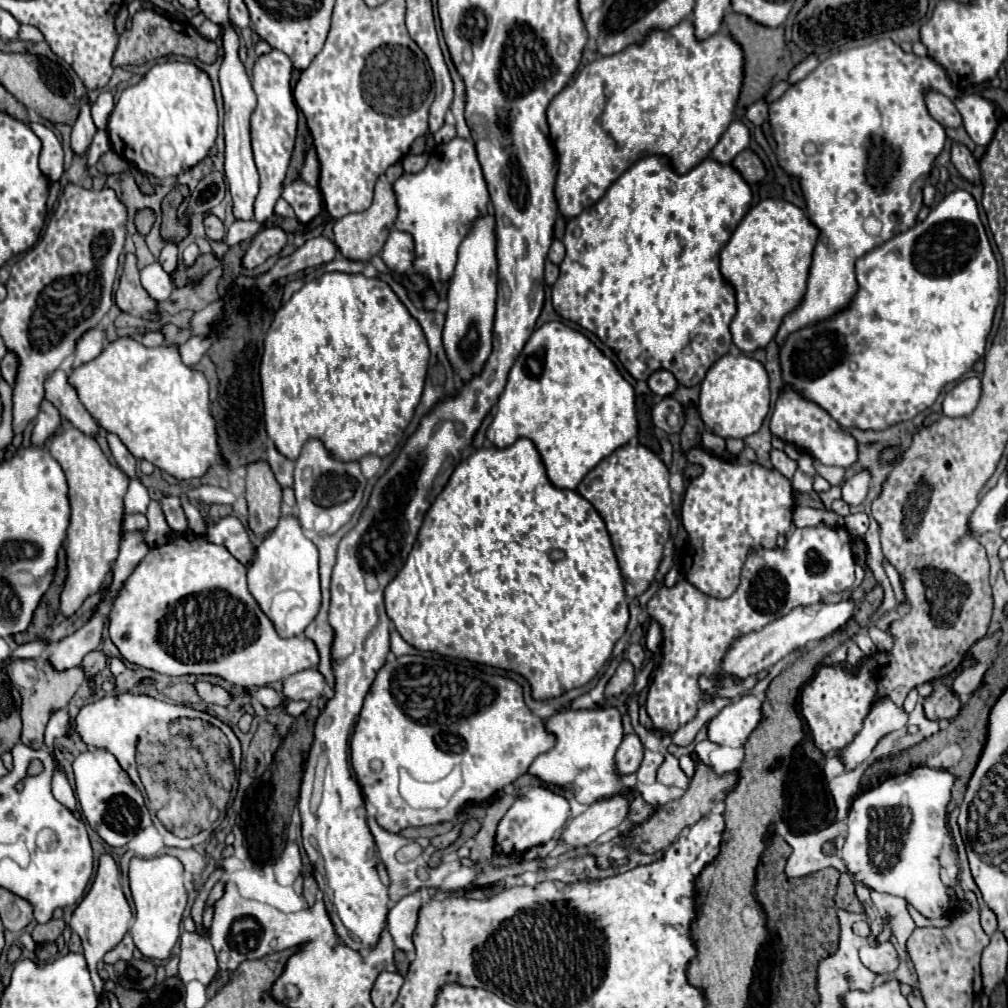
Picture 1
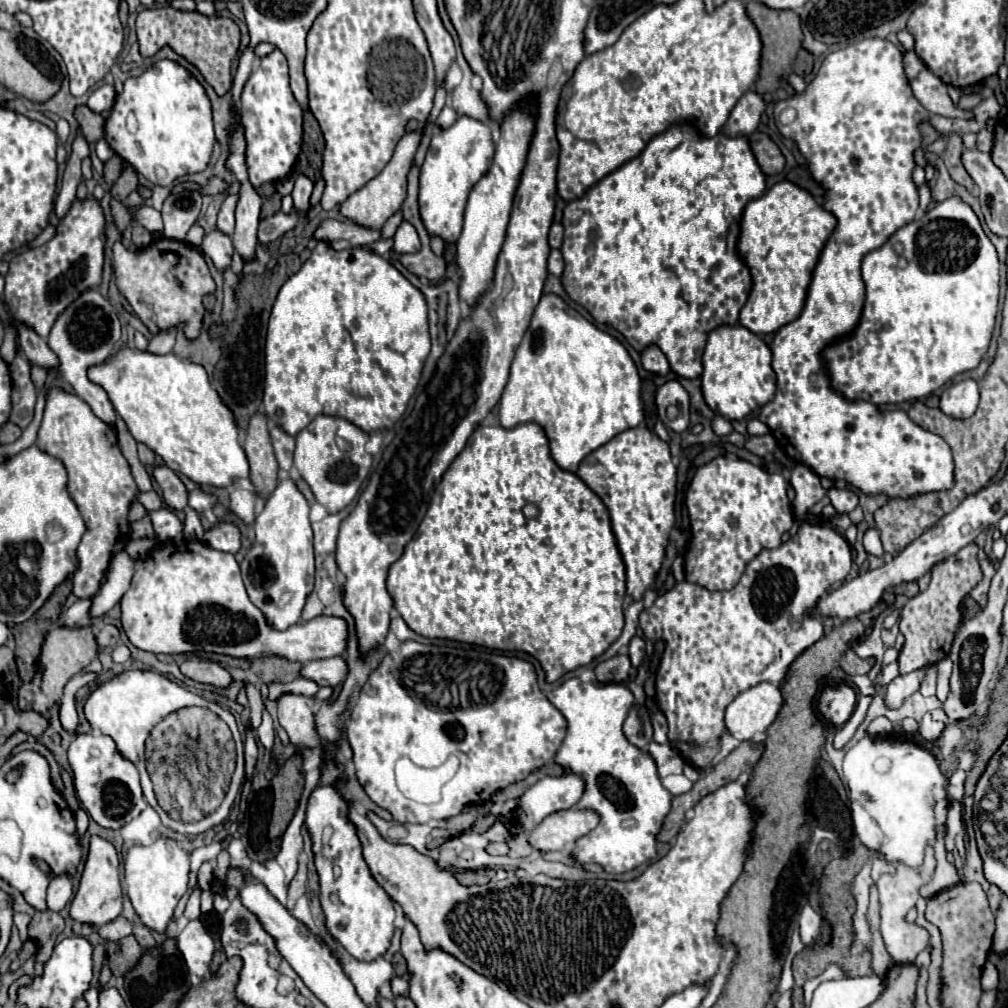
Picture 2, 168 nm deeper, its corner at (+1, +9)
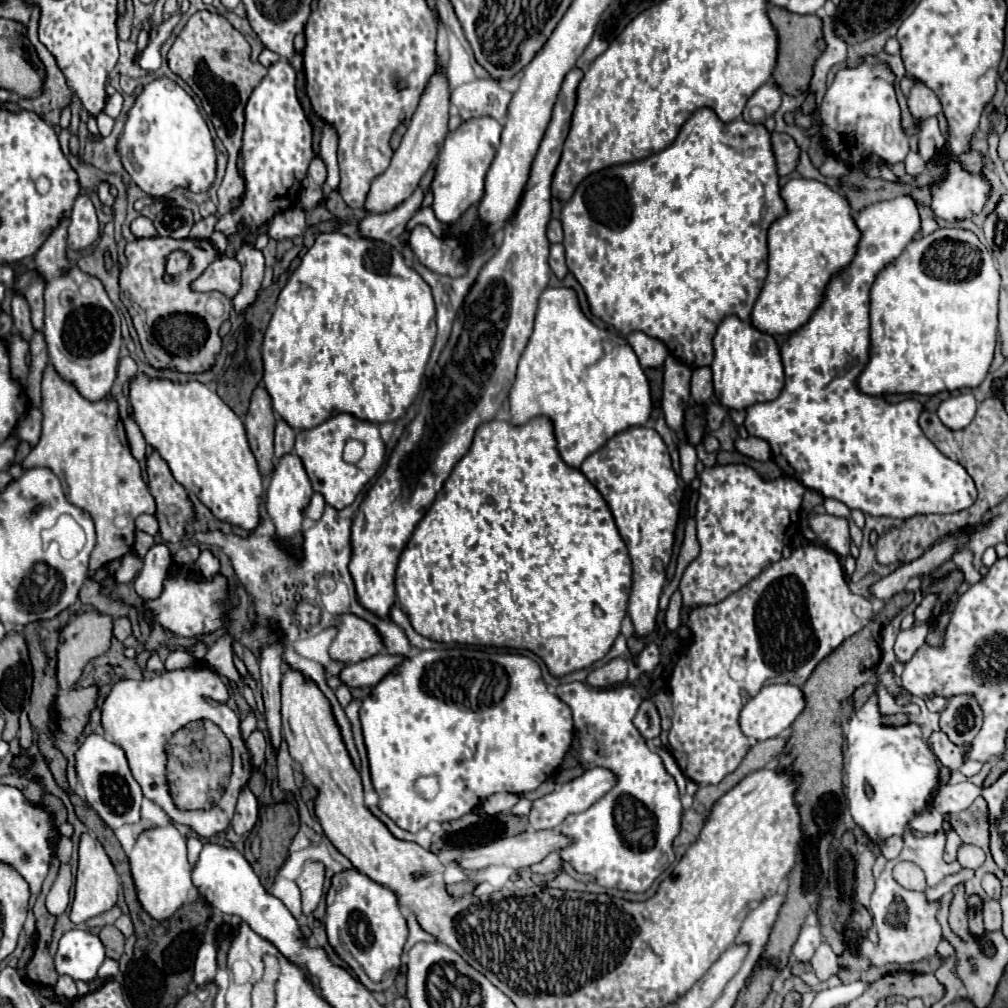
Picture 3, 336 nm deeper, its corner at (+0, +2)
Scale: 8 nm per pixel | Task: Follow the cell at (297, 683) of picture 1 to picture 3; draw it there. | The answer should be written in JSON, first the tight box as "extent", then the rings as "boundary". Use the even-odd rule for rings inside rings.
{"extent":[340,653,406,687],"boundary":[[[378,653],[366,661],[350,663],[342,669],[340,677],[348,687],[366,687],[376,685],[380,679],[384,679],[394,667],[398,667],[406,657],[404,655],[388,655]]]}

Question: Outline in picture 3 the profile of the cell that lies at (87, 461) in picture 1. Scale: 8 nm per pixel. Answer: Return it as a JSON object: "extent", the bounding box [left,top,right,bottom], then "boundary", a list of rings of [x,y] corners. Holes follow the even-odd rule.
{"extent":[22,363,156,575],"boundary":[[[48,363],[42,375],[42,413],[42,437],[22,461],[22,469],[52,469],[62,479],[68,501],[92,515],[98,537],[90,557],[92,575],[108,561],[122,559],[132,551],[134,519],[142,513],[154,513],[156,503],[148,491],[138,461],[130,453],[124,425],[118,415],[118,401],[110,393],[100,401],[90,401],[82,397],[70,381],[64,381]]]}

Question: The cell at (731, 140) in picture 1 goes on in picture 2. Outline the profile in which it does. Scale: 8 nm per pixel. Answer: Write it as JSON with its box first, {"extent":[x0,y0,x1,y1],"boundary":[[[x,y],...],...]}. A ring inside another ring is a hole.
{"extent":[723,90,765,138],"boundary":[[[753,90],[747,92],[731,110],[731,114],[723,126],[723,134],[731,136],[731,138],[749,136],[757,128],[763,110],[765,110],[765,104],[763,104],[761,96],[755,94]]]}

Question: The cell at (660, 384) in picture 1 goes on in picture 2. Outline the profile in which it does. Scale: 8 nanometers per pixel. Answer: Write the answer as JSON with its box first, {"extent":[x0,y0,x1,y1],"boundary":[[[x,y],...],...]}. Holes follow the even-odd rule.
{"extent":[641,346,669,376],"boundary":[[[649,346],[647,350],[643,350],[641,354],[641,366],[647,372],[659,374],[659,376],[667,376],[669,374],[669,360],[665,358],[665,354],[661,350],[657,350],[657,346]]]}

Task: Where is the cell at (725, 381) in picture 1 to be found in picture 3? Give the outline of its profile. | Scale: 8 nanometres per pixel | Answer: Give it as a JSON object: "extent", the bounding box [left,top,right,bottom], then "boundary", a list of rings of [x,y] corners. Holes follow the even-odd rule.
{"extent":[714,315,784,409],"boundary":[[[728,315],[718,325],[714,337],[714,393],[718,401],[730,409],[746,409],[754,403],[772,401],[780,395],[784,385],[784,369],[780,349],[770,333],[756,329],[750,321]]]}

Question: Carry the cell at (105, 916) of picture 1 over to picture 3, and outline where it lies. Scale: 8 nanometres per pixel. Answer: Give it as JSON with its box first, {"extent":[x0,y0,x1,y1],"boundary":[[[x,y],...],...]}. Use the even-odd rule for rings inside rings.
{"extent":[70,833,118,923],"boundary":[[[82,833],[80,835],[80,847],[78,847],[78,873],[76,873],[76,893],[74,893],[74,903],[70,911],[70,919],[74,923],[84,923],[90,917],[96,917],[116,905],[118,897],[118,873],[114,865],[110,863],[106,851],[102,849],[100,841],[92,833]]]}

